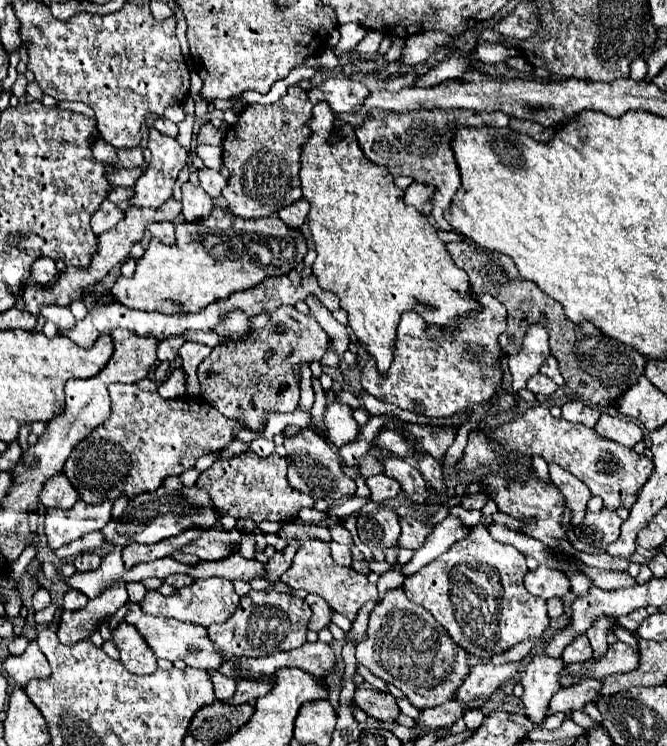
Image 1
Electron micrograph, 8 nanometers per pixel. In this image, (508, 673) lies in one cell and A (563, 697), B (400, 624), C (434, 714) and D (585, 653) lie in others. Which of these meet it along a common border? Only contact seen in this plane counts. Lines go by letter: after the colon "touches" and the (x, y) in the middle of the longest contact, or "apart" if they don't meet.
A: apart
B: touches (462, 683)
C: touches (462, 702)
D: apart

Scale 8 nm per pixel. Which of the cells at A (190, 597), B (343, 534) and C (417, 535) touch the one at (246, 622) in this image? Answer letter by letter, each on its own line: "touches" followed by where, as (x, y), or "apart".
A: touches (229, 617)
B: apart
C: apart

